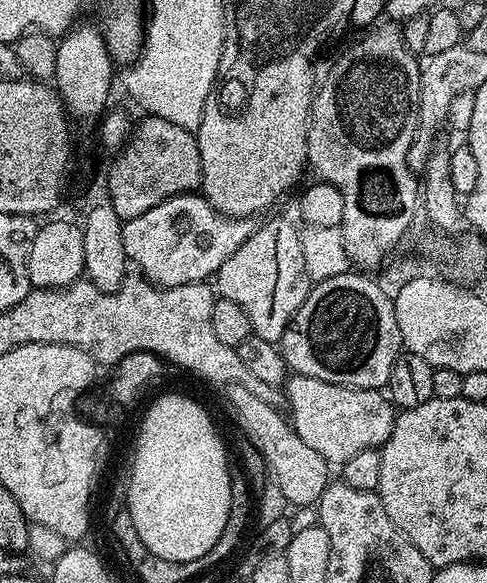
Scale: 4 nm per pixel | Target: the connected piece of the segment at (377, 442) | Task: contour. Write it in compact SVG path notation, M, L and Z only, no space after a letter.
M292 374L285 384L285 407L291 428L328 464L341 465L365 449L379 449L395 424L396 408L382 390L333 385L317 377Z

